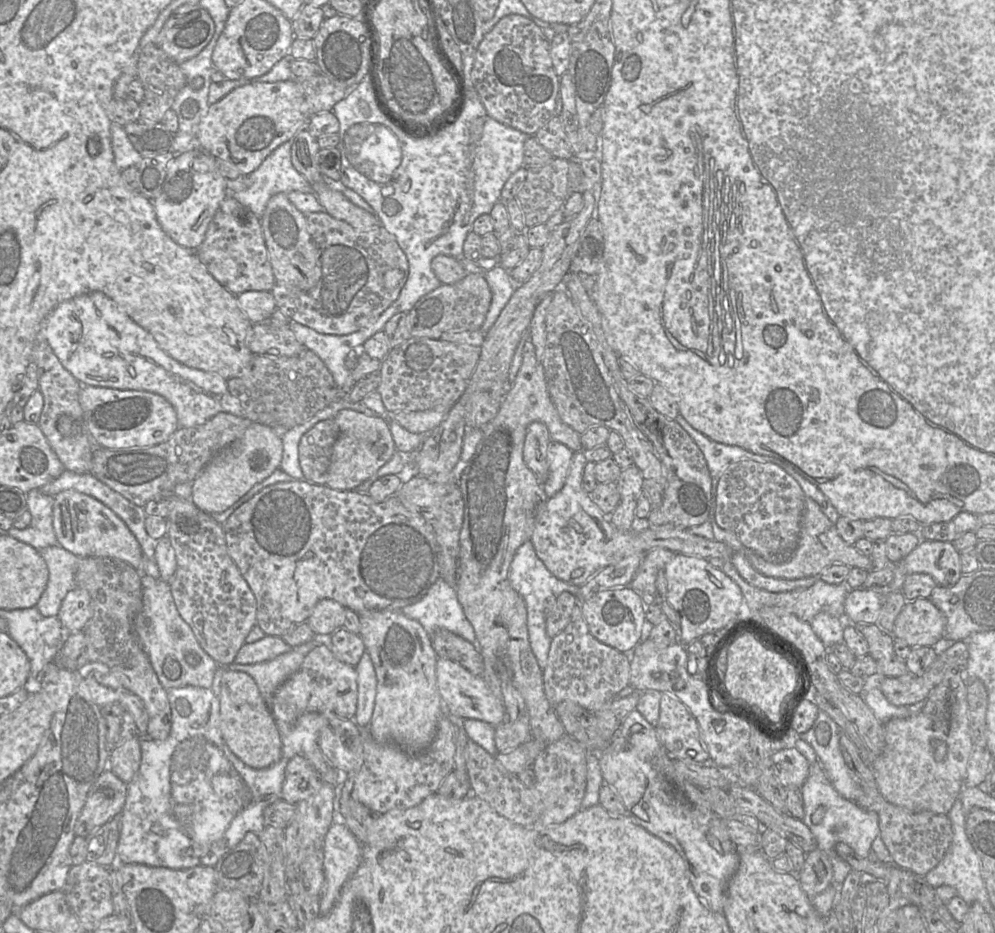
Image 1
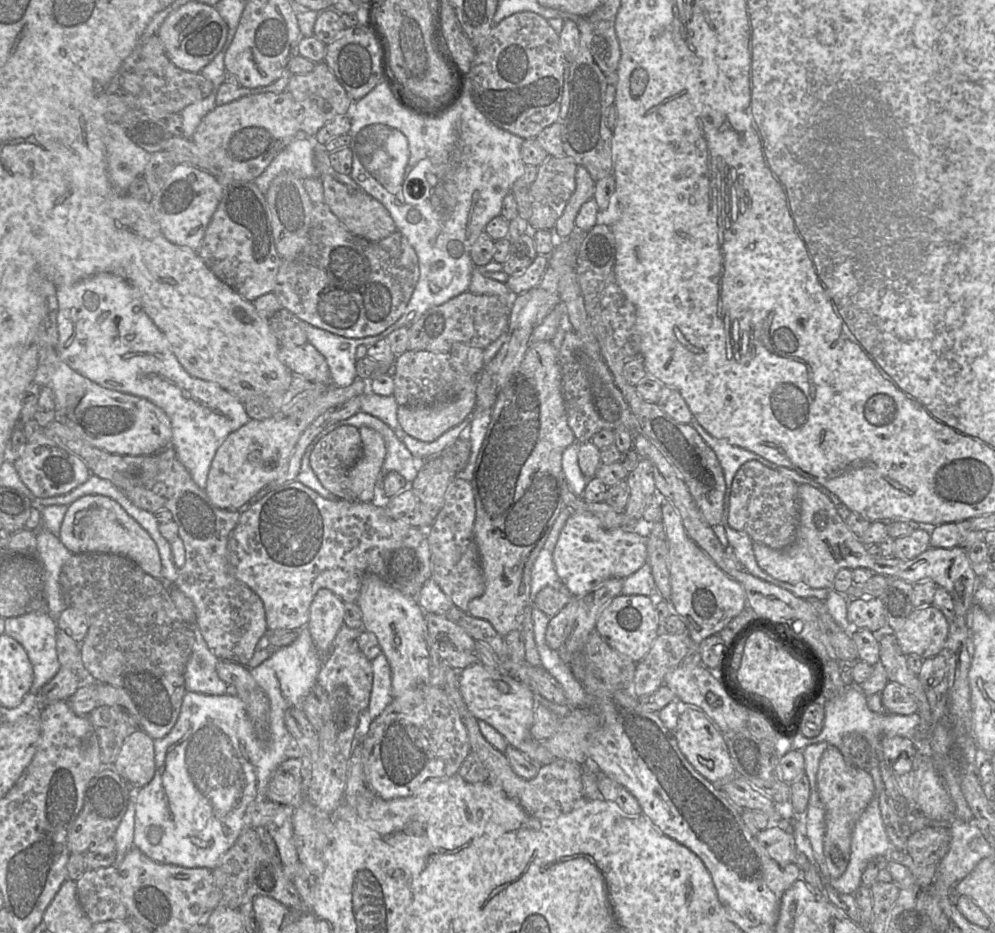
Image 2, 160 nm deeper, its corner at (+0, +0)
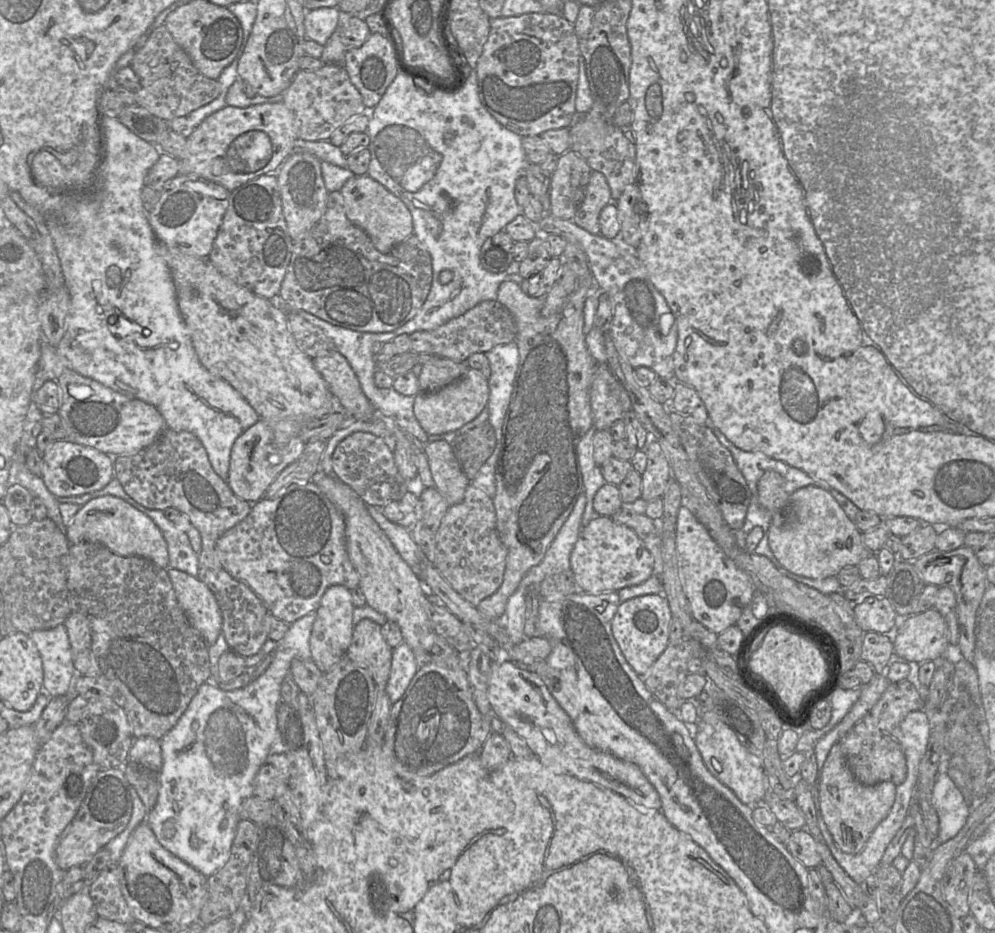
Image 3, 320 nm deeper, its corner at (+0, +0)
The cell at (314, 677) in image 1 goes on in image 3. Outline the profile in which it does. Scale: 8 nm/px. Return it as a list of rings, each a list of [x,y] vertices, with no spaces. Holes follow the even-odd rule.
[[[363,619],[353,629],[345,656],[371,672],[379,692],[385,690],[389,679],[392,650],[381,634],[381,626],[372,620]]]

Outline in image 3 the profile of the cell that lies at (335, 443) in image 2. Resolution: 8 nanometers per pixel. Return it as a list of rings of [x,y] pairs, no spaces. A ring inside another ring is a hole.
[[[354,432],[336,446],[332,455],[332,473],[354,490],[367,506],[382,509],[408,492],[409,481],[400,475],[395,465],[394,452],[382,438],[371,433]]]

